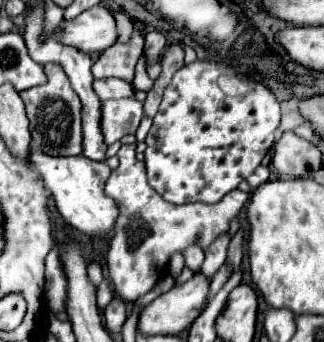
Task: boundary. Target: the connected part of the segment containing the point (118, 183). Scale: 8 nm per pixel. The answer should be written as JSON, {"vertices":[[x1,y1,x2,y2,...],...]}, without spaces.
{"vertices":[[123,145,117,153,119,157,119,167,115,171,111,171,107,183,105,183,105,193,115,199,121,215,117,217,117,223,113,227,113,239,109,243,109,251,105,255,105,261,107,261,107,269,109,269,109,281,111,281,111,287,113,287,113,293,131,303,135,299,139,299,141,295,145,295,157,281,159,277,163,275,163,271,167,269,167,263,171,259,173,253,181,251,181,249,187,249,189,245,193,243,199,243,199,237,201,237,201,229,205,229,205,247,209,247,209,243,225,233,229,229,229,223,231,219,241,211,241,207,245,205,245,201,249,199,247,193,239,191,239,189,233,189,231,193,227,193,219,203,213,203,213,205,207,205,207,203,189,203,189,205,173,205,165,199,161,199,161,195,157,195,157,191,153,191,153,187,149,187,149,181,147,181,147,175,145,175,145,165,141,161,137,161,135,157,135,149,137,145]]}

